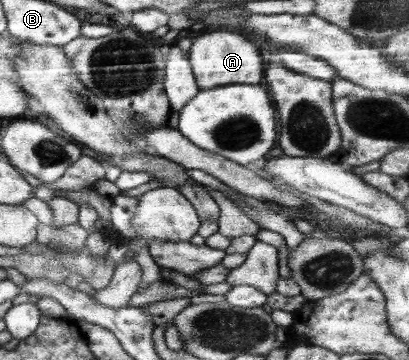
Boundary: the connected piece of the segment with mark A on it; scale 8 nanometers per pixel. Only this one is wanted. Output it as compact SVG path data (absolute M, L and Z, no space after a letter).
M212 31L202 34L192 41L189 61L194 73L198 89L211 89L215 85L229 83L255 83L263 79L263 61L259 49L237 33L231 31Z

